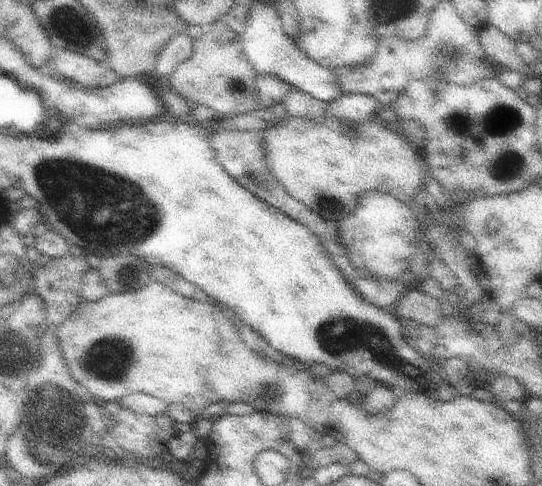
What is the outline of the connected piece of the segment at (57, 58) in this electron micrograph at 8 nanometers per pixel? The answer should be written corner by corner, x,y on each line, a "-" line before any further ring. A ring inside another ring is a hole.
60,49
54,53
52,67
56,69
58,77
70,79
78,83
80,87
110,87
116,81
122,81
120,75
116,75
110,67
104,67
96,61
92,61
86,55
80,55
76,51

